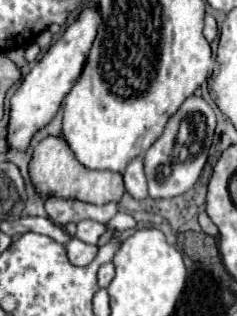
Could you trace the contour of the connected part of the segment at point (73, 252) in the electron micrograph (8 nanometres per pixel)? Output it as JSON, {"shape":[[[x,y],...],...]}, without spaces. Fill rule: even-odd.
{"shape":[[[70,239],[70,241],[66,243],[66,251],[68,251],[68,259],[70,259],[72,265],[84,267],[84,265],[88,265],[88,263],[96,257],[98,247],[96,247],[96,245],[82,243],[80,239]]]}

